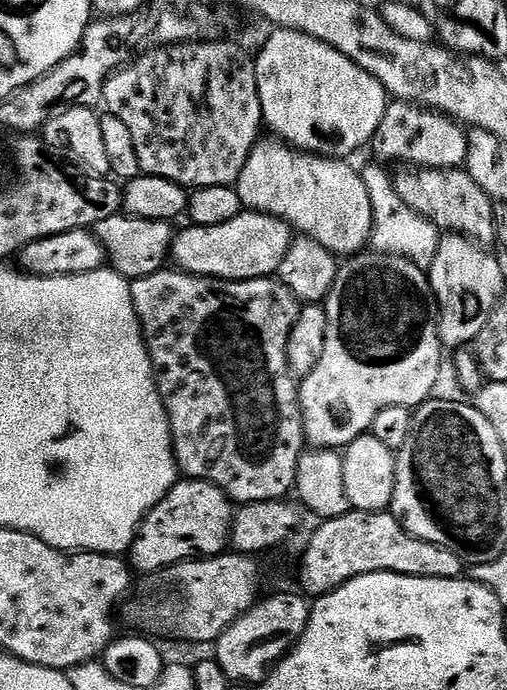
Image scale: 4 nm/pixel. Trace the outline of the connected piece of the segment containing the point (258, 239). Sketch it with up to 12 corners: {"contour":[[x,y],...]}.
{"contour":[[245,210],[172,237],[171,263],[219,280],[275,277],[294,239]]}

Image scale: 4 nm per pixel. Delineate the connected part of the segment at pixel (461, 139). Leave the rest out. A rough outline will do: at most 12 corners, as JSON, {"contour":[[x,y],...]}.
{"contour":[[393,99],[371,151],[396,166],[468,163],[465,125]]}

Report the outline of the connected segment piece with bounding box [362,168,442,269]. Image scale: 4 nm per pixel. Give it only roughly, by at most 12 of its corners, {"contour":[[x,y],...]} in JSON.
{"contour":[[380,168],[363,169],[371,247],[427,269],[440,229],[398,198]]}

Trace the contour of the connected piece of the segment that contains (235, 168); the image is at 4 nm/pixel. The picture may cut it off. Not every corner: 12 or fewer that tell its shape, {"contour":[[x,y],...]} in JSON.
{"contour":[[153,48],[106,82],[143,175],[235,185],[261,139],[253,57]]}

